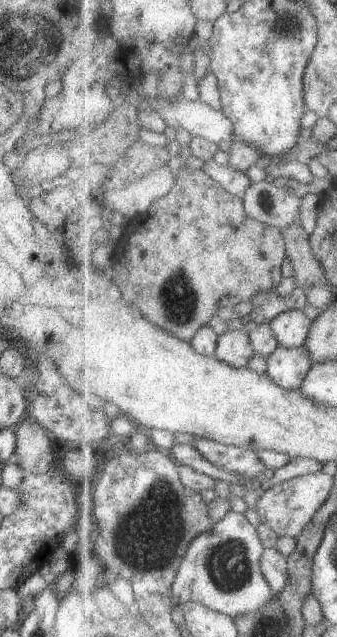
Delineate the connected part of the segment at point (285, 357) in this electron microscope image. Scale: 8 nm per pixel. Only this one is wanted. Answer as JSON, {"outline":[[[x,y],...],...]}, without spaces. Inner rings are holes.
{"outline":[[[307,344],[300,348],[281,346],[268,358],[268,374],[286,390],[300,390],[315,364]]]}

